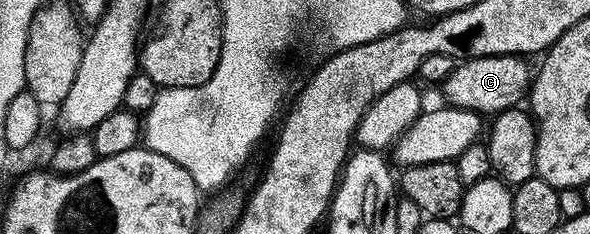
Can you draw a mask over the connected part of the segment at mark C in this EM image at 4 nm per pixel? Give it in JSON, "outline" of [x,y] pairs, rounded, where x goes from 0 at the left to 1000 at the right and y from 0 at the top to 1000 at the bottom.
{"outline":[[[836,235],[781,256],[746,363],[756,402],[754,436],[766,457],[805,474],[819,500],[836,500],[847,474],[880,453],[897,410],[902,368],[902,286],[883,235]]]}

